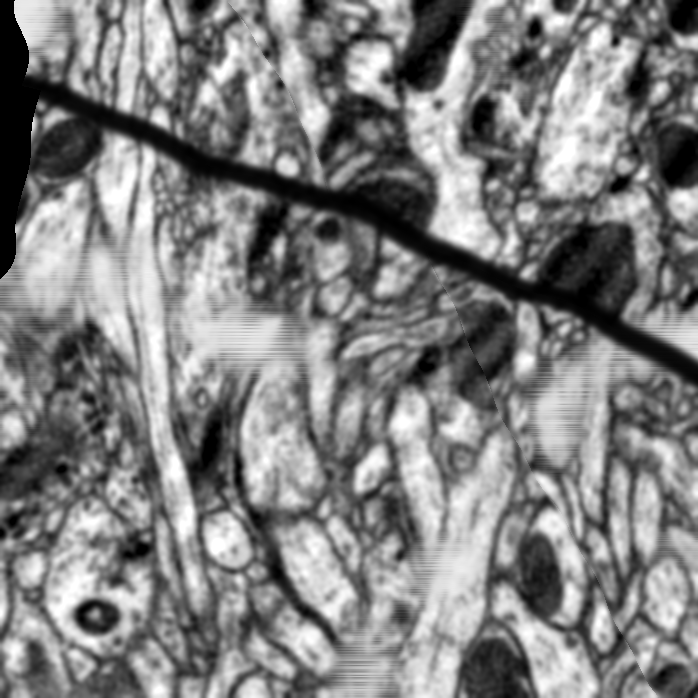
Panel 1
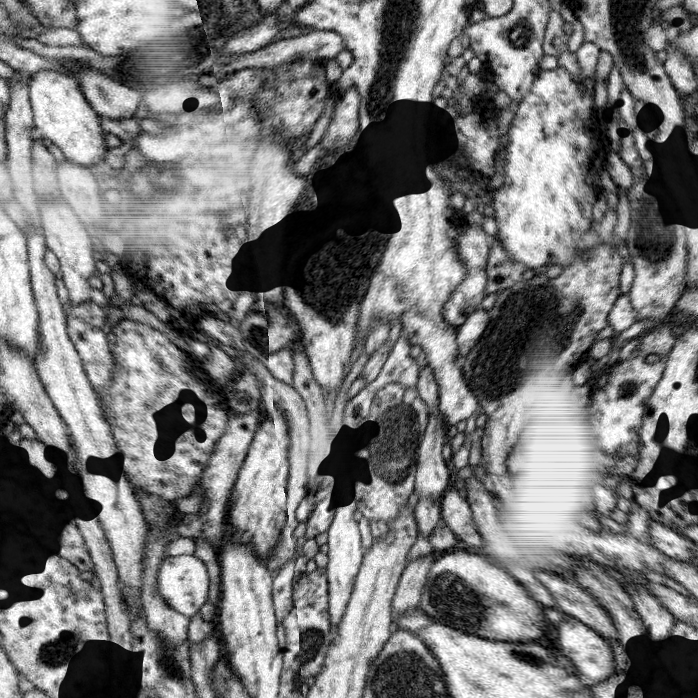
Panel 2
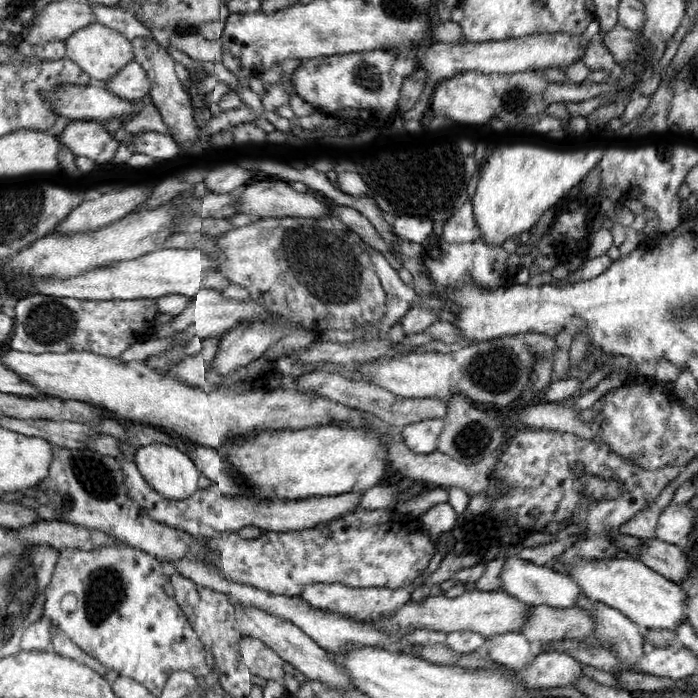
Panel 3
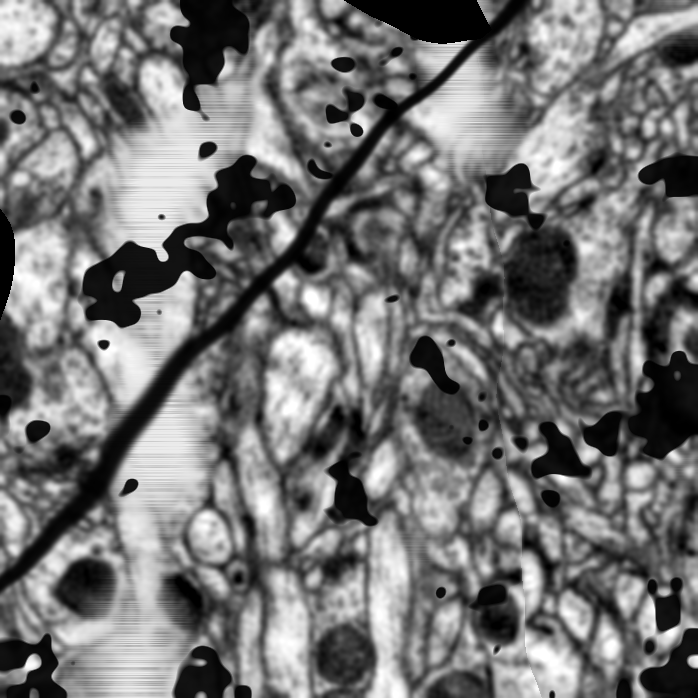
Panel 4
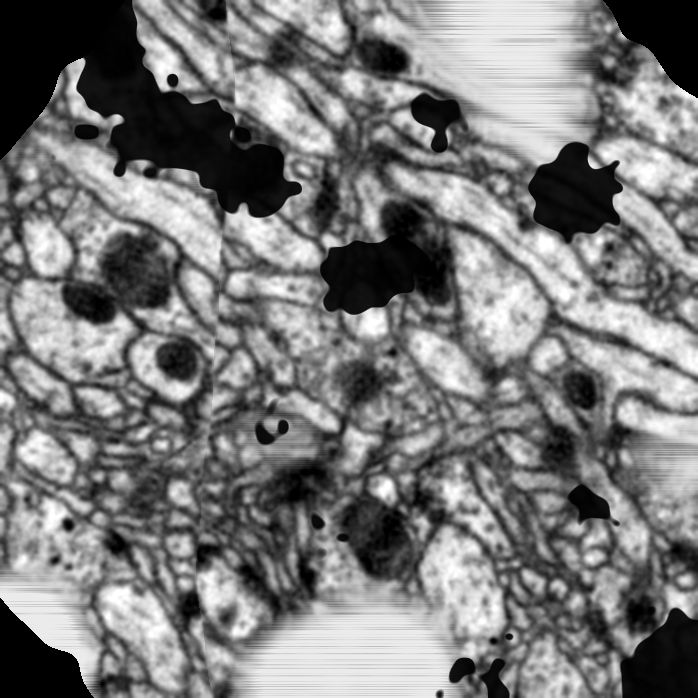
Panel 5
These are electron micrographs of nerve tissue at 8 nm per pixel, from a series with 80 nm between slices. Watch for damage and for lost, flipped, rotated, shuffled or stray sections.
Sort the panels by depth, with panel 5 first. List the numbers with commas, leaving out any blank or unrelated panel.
5, 4, 3, 2, 1

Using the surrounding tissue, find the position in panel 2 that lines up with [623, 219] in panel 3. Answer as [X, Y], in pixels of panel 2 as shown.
[468, 80]

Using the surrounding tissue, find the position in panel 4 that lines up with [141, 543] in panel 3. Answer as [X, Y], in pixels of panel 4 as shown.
[135, 559]

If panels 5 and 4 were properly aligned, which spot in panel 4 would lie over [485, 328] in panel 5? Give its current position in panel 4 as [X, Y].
[331, 361]

